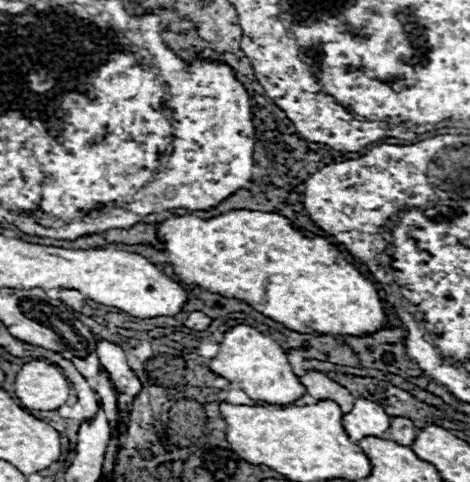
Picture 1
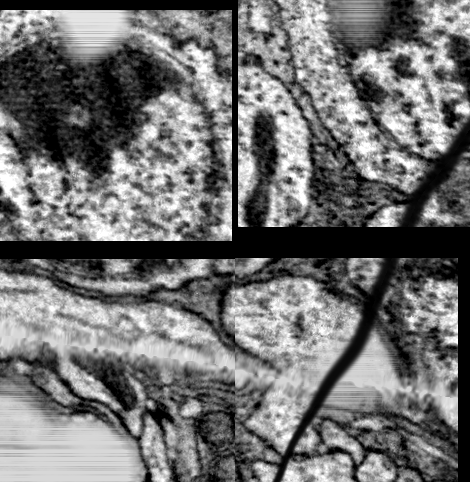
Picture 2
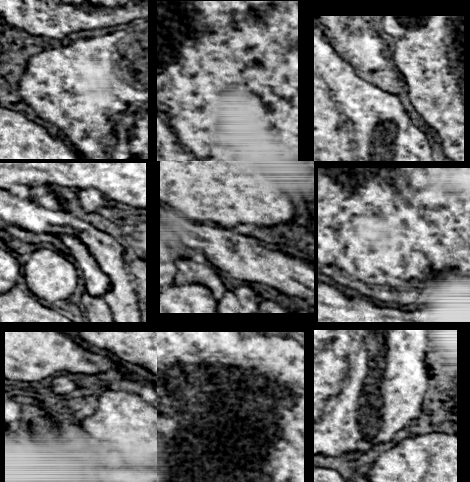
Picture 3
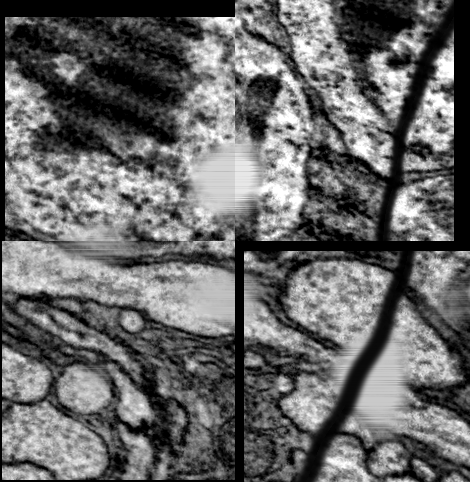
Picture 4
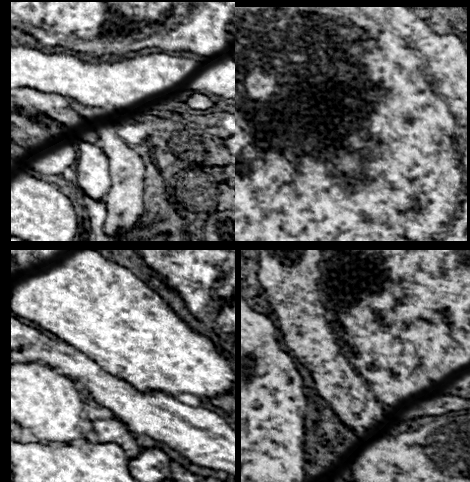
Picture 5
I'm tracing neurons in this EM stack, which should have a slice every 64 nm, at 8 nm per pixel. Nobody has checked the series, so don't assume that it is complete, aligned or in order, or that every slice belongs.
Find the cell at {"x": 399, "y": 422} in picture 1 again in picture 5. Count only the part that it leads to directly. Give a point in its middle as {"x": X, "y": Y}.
{"x": 183, "y": 477}

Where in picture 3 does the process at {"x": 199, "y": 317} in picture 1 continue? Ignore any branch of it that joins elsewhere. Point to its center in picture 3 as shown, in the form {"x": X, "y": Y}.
{"x": 63, "y": 386}

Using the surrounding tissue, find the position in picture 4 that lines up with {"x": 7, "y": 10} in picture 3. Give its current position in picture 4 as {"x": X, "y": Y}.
{"x": 357, "y": 157}

